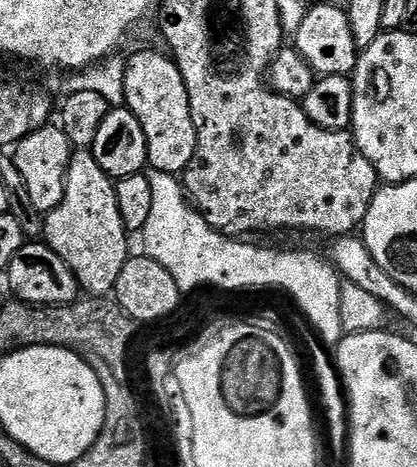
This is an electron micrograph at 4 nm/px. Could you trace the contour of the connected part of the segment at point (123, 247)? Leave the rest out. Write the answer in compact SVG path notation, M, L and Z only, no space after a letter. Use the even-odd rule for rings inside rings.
M75 149L71 153L68 164L68 176L64 184L64 200L60 200L60 204L56 204L56 208L52 208L52 212L45 215L42 224L46 245L52 248L52 252L56 252L56 256L60 256L60 260L64 260L64 264L68 264L68 268L72 268L79 287L87 295L95 298L106 298L113 295L114 285L117 284L121 269L124 268L126 260L132 254L130 242L126 239L128 231L120 216L120 204L116 204L114 184L115 179L110 178L108 172L104 172L104 168L100 168L100 164L96 164L93 149Z

